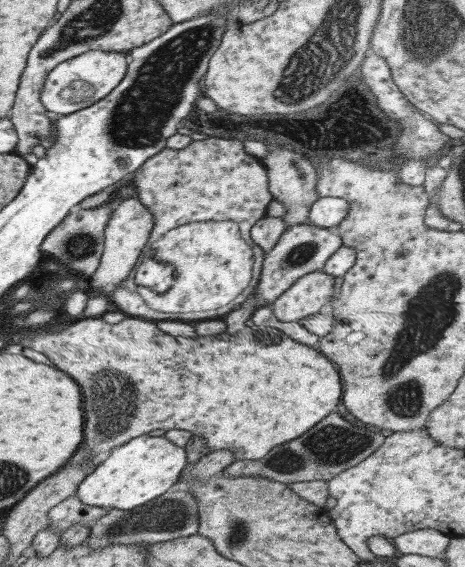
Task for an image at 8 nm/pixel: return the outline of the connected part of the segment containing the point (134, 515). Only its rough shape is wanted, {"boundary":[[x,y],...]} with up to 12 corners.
{"boundary":[[170,490],[90,527],[92,549],[198,534],[197,499]]}

